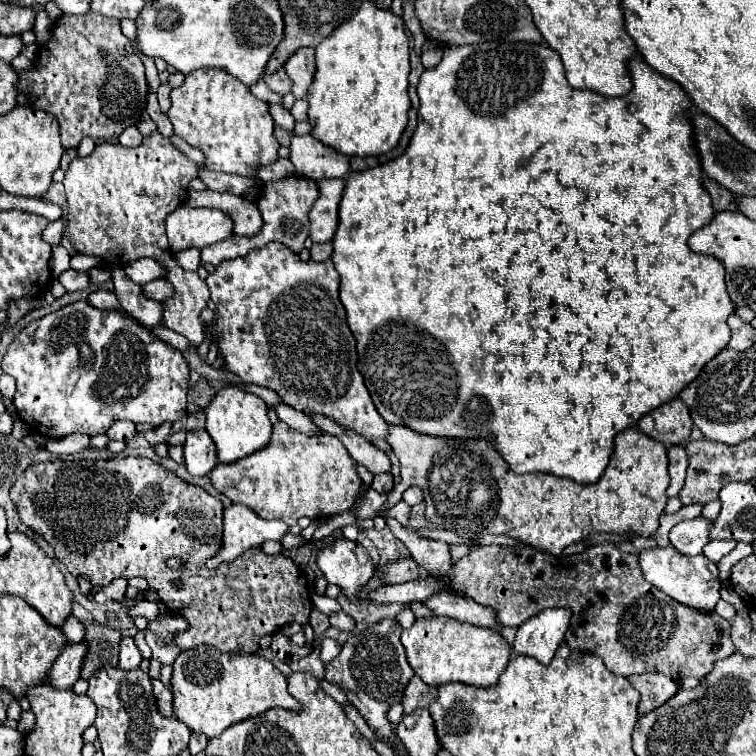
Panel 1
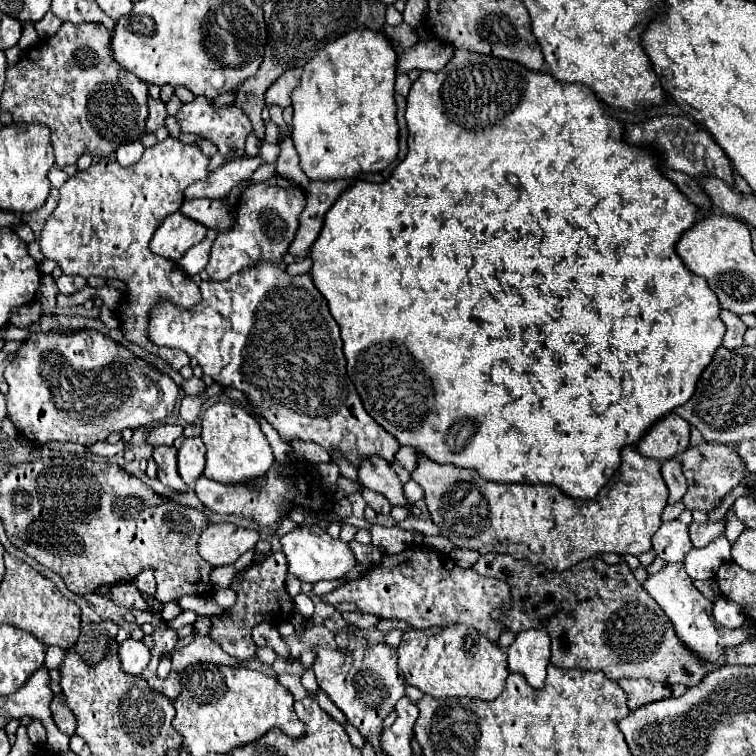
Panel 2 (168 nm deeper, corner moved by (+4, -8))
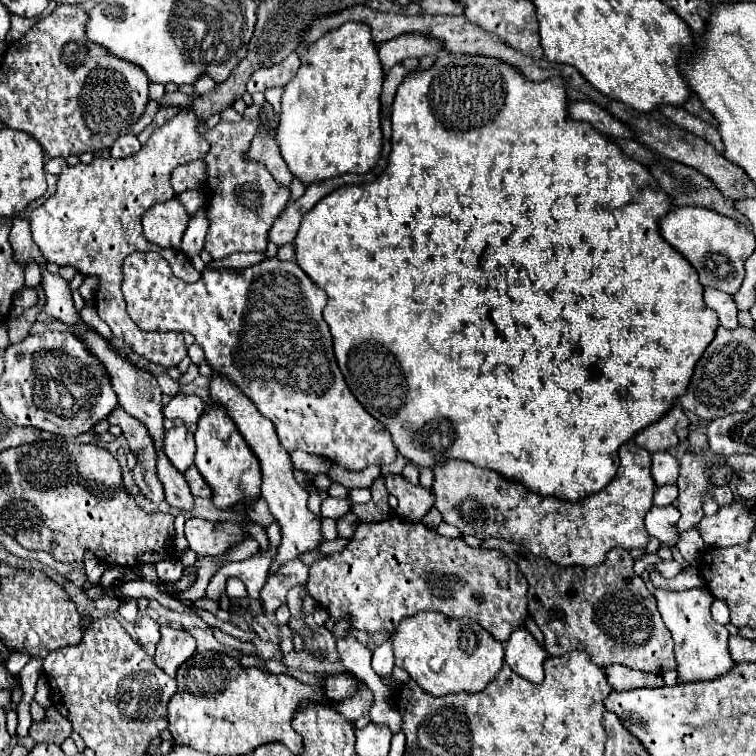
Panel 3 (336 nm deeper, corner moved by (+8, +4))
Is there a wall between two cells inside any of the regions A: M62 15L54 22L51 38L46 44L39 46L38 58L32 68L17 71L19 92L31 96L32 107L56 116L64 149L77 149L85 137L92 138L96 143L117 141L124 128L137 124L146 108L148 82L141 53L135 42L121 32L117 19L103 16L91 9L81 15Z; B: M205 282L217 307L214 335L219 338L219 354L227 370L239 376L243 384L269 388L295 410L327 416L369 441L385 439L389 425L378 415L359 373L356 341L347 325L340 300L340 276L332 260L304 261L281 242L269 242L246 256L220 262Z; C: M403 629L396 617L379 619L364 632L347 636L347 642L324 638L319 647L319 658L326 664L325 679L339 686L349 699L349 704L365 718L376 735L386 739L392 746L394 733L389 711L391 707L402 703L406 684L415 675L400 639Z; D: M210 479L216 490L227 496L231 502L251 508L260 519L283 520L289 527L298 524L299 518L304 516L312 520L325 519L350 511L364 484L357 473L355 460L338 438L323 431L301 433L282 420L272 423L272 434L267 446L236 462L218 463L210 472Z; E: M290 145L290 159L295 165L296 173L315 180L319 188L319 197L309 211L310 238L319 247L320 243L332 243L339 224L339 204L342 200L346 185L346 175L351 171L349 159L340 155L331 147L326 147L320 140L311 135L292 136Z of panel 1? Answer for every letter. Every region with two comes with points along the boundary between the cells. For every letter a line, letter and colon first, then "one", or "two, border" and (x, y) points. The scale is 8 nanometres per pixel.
A: one
B: one
C: two, border (342, 642), (342, 648), (338, 654), (326, 665)
D: one
E: two, border (345, 179), (335, 177), (321, 179), (316, 182)

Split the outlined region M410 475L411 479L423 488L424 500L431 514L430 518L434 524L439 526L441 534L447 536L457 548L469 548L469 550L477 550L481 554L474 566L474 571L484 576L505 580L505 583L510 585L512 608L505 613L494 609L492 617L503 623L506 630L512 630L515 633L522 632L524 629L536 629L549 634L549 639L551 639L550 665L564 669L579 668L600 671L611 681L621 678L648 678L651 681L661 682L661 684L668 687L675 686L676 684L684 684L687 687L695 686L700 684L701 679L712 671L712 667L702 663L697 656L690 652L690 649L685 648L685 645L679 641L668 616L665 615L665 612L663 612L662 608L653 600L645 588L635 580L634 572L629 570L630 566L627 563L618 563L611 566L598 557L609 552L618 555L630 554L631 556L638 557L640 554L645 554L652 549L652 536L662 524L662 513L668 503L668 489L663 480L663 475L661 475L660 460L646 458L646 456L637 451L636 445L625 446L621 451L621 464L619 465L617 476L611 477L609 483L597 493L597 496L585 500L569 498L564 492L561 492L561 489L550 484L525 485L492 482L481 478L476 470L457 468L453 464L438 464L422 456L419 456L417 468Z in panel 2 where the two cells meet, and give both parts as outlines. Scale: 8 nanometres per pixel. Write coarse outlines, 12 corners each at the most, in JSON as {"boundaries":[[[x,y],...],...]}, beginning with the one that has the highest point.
{"boundaries":[[[636,445],[592,499],[419,456],[457,548],[557,572],[652,549],[668,489]],[[505,554],[506,630],[545,631],[550,665],[701,683],[712,667],[627,563],[557,572]]]}

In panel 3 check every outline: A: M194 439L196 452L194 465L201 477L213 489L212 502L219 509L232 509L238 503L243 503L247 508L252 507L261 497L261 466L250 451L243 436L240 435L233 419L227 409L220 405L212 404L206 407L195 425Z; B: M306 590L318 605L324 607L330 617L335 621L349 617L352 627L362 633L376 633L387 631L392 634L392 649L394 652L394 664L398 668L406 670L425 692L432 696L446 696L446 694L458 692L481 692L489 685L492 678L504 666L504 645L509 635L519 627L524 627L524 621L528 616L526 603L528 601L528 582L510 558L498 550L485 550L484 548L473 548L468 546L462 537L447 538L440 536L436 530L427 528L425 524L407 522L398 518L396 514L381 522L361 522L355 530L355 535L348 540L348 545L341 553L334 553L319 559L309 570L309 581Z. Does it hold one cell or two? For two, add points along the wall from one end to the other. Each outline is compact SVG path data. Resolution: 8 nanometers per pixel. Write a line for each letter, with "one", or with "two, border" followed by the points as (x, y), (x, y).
A: one
B: two, border (392, 633), (403, 617), (432, 610), (439, 611), (449, 617), (471, 617), (504, 644)

